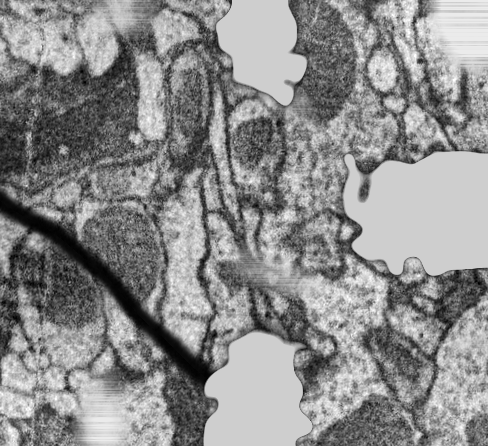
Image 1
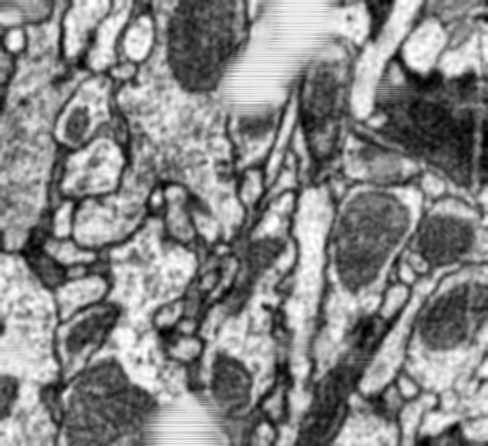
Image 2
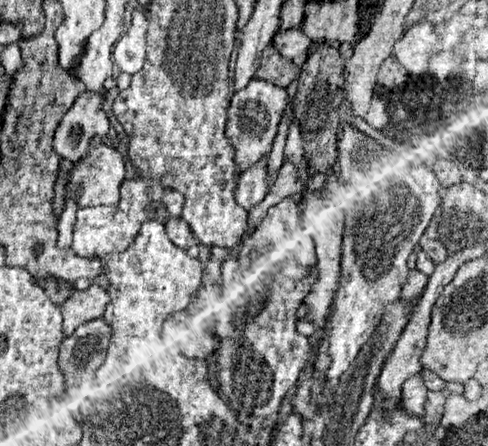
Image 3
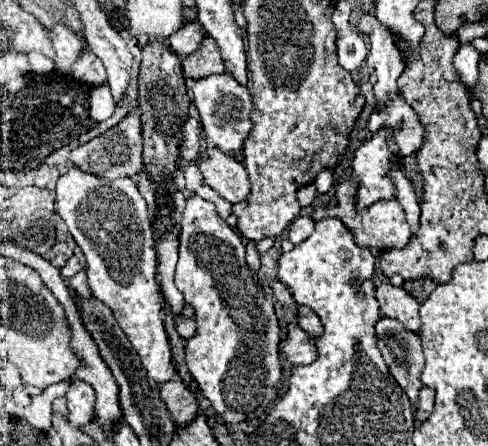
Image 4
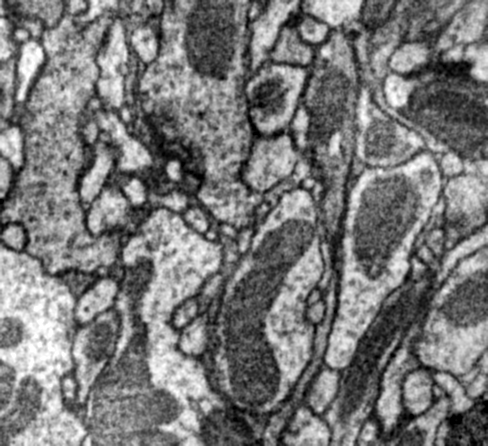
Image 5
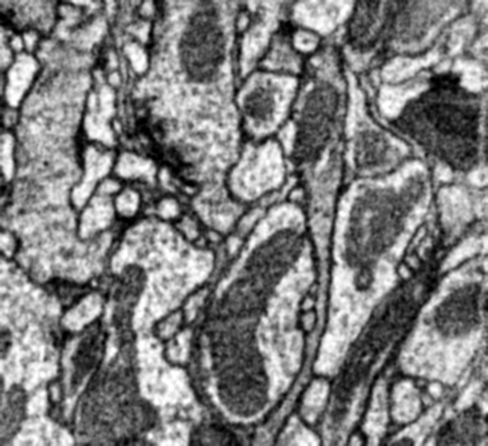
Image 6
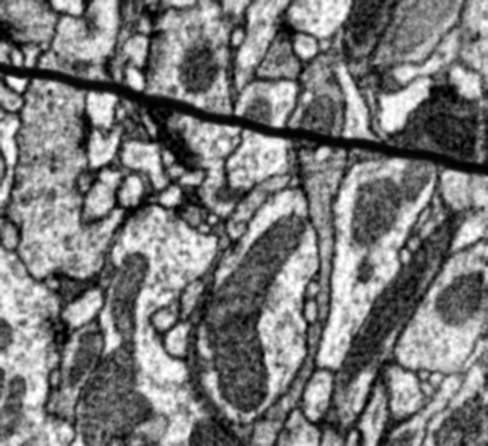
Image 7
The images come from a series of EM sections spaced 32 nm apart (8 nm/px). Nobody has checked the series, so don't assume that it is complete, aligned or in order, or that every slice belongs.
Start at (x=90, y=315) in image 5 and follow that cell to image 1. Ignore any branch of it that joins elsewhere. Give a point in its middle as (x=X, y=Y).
(x=427, y=333)

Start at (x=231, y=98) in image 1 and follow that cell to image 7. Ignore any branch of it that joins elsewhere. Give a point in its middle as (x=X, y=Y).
(x=280, y=63)

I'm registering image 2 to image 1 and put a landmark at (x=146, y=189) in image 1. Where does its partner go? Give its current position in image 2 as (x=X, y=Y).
(x=353, y=171)

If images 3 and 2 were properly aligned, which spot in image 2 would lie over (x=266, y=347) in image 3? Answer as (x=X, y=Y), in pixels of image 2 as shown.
(x=245, y=351)

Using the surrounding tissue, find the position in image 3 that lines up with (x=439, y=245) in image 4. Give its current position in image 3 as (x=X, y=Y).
(x=41, y=249)

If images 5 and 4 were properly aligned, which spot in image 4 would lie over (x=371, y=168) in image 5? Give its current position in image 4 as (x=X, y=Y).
(x=126, y=179)

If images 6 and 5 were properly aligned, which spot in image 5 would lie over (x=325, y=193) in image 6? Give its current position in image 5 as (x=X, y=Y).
(x=335, y=183)

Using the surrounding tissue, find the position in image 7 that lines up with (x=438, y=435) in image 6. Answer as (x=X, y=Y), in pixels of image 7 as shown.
(x=439, y=428)

